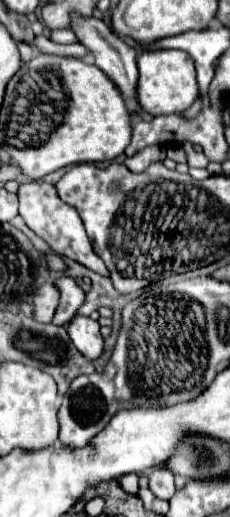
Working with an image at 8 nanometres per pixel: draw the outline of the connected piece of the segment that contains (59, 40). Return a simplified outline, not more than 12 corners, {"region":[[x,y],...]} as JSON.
{"region":[[54,30],[50,38],[56,44],[80,42],[72,30]]}

